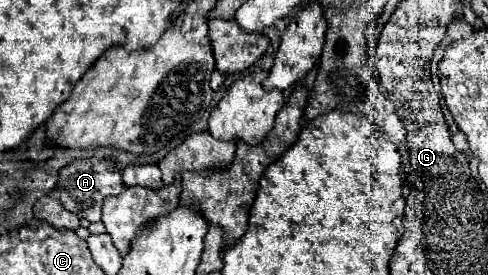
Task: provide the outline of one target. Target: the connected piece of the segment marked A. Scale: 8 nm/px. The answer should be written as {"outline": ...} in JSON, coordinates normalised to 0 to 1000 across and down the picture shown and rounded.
{"outline":[[[156,582],[143,604],[135,604],[131,618],[123,618],[123,662],[119,662],[119,691],[123,691],[123,735],[127,749],[156,778],[164,800],[180,800],[180,807],[205,807],[205,756],[217,713],[242,713],[254,698],[254,669],[250,669],[250,633],[234,611],[230,589],[213,589],[213,582]]]}

